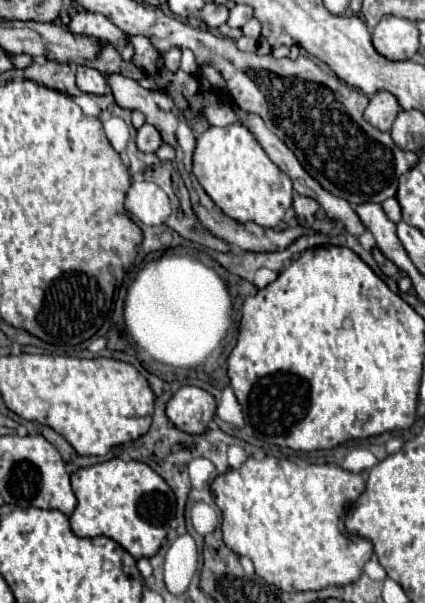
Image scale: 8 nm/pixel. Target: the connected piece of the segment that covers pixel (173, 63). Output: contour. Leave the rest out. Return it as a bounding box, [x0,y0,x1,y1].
[163,47,181,71]

